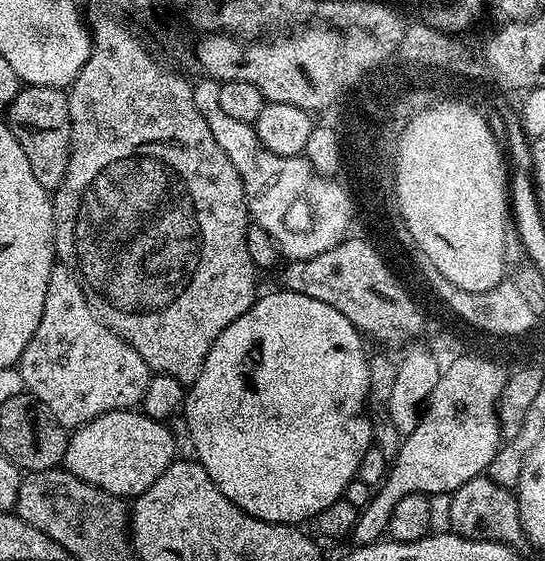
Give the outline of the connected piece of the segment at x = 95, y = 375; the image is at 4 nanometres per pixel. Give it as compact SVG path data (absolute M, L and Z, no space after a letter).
M61 263L51 269L49 286L45 286L45 310L41 310L41 322L37 322L37 330L33 338L29 338L29 346L25 346L17 369L24 389L37 397L51 417L68 430L82 428L110 412L125 412L142 405L145 386L153 375L141 354L101 323L89 306L79 280Z

